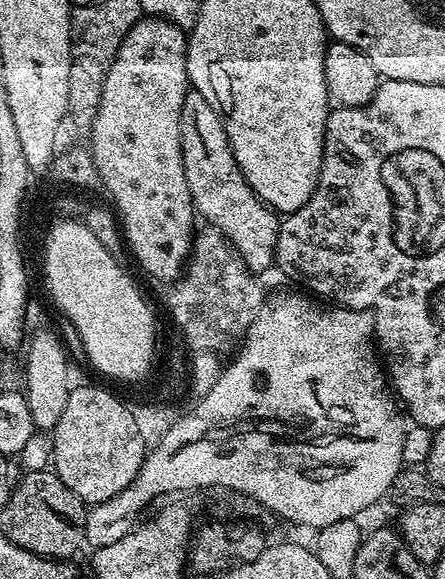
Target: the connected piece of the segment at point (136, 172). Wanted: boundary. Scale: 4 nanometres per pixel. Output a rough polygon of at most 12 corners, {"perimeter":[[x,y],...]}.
{"perimeter":[[141,17],[90,150],[140,267],[179,280],[185,28]]}

